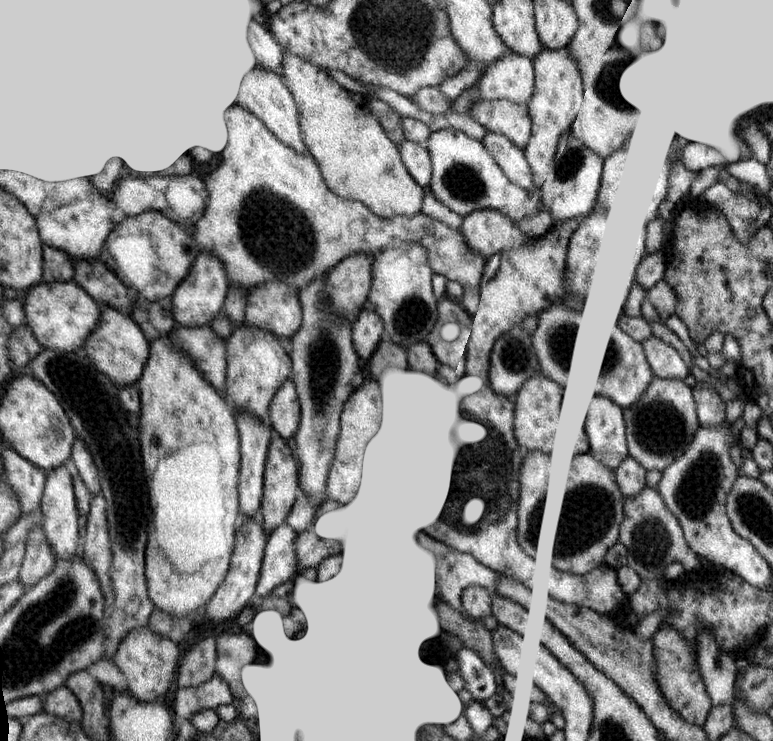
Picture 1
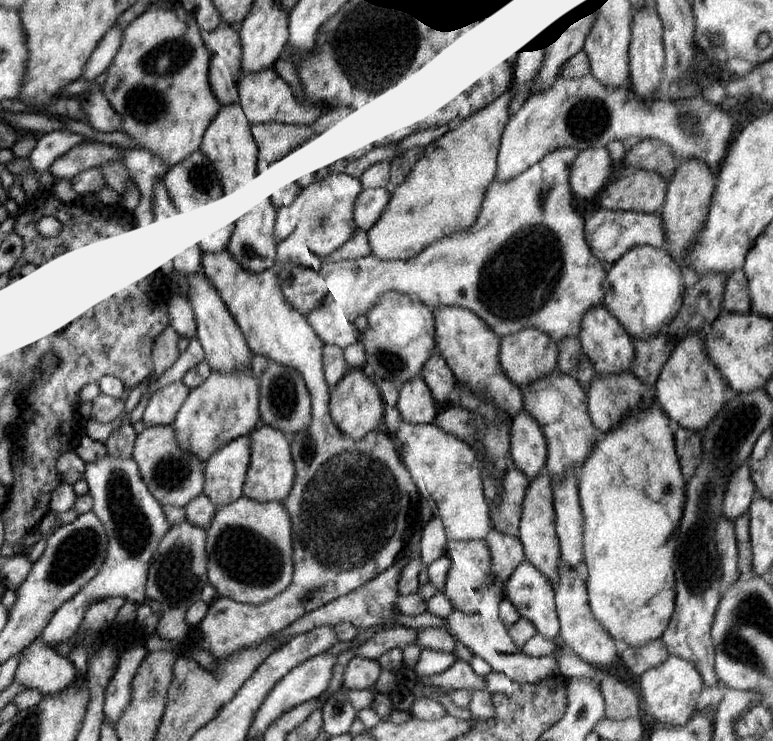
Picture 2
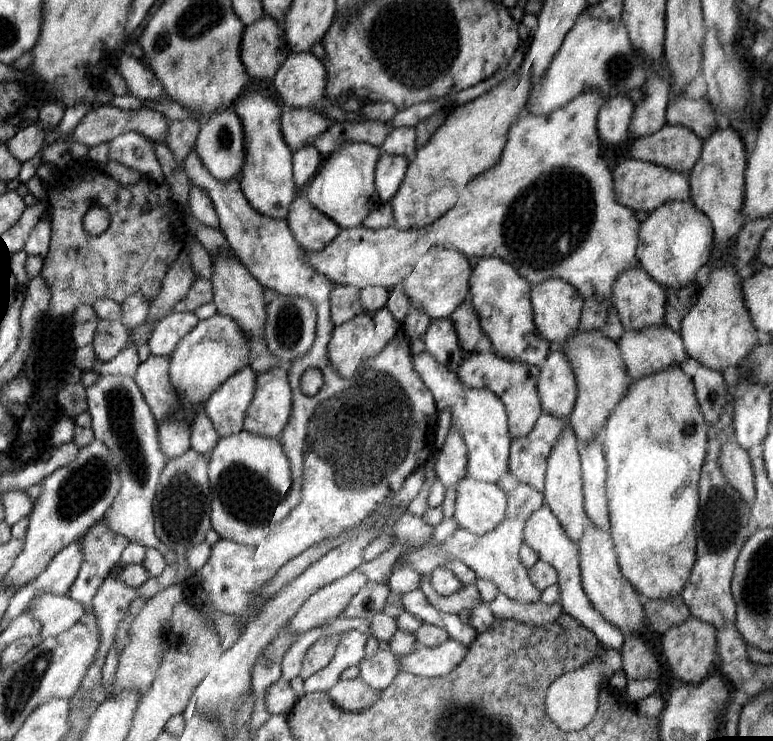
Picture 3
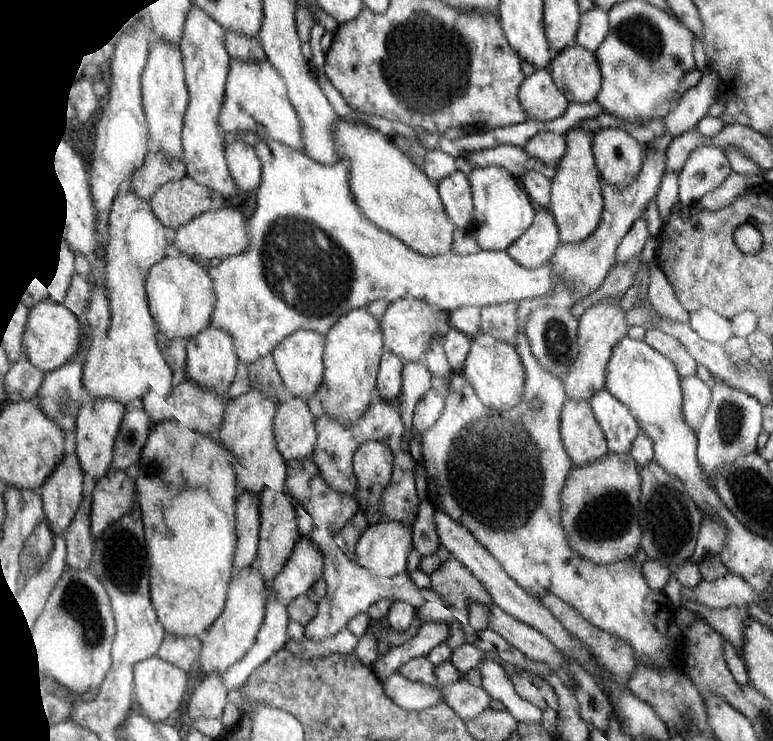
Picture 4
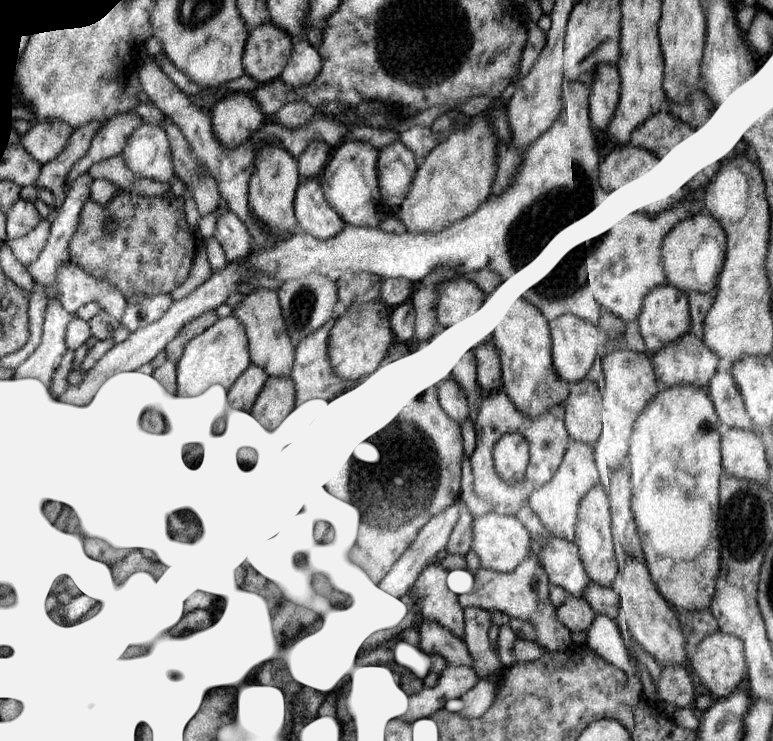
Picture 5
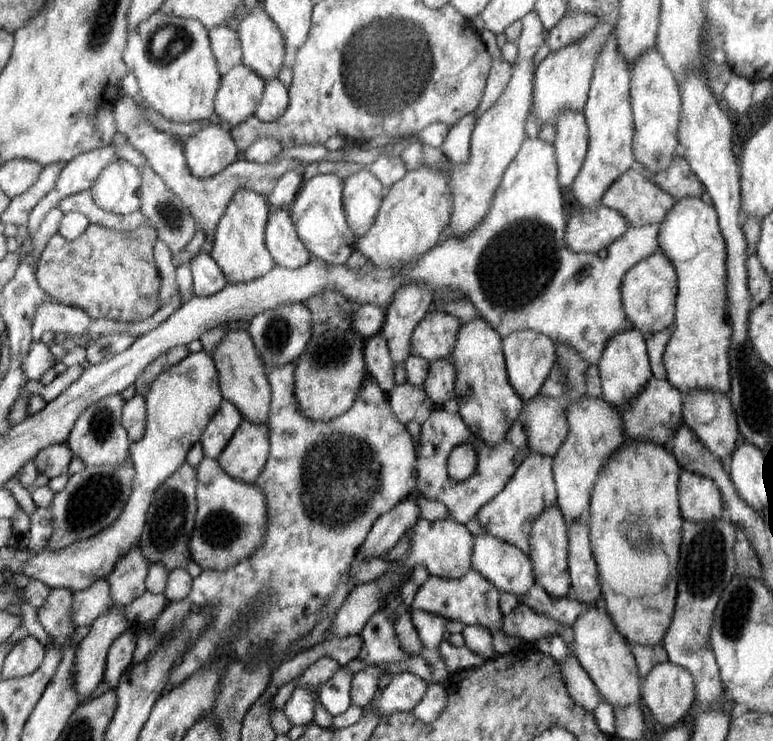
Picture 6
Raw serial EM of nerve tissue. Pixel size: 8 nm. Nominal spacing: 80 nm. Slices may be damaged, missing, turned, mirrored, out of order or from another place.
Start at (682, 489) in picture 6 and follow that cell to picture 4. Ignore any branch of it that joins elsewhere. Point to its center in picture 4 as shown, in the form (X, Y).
(114, 494)

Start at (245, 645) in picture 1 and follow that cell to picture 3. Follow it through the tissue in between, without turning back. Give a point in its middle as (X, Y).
(573, 700)

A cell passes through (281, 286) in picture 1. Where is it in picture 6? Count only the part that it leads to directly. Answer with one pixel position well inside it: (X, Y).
(530, 356)

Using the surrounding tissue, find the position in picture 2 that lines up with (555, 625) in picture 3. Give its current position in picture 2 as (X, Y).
(537, 679)

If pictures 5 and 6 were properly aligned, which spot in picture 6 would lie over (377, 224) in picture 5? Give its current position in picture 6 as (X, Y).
(345, 255)

